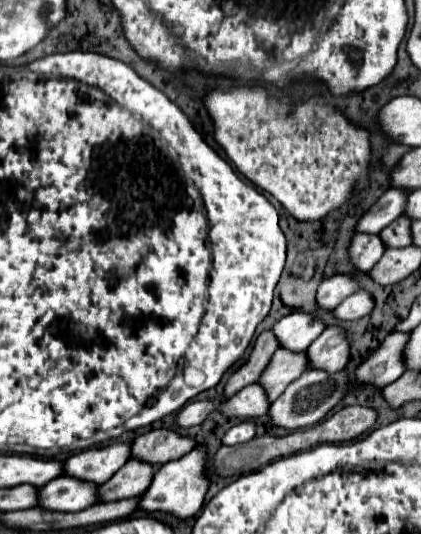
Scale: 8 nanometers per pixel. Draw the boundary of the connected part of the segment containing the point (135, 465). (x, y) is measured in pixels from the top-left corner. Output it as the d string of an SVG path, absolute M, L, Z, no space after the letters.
M130 459L122 469L118 469L118 473L114 473L114 477L110 477L110 481L98 487L98 503L140 497L150 485L152 475L154 467L150 463Z

